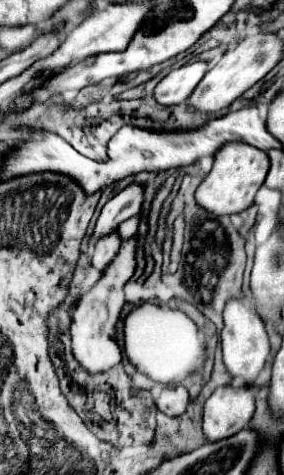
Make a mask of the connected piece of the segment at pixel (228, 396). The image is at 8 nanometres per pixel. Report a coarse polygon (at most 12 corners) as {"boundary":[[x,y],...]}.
{"boundary":[[253,386],[217,388],[205,402],[209,442],[241,432],[255,412]]}

